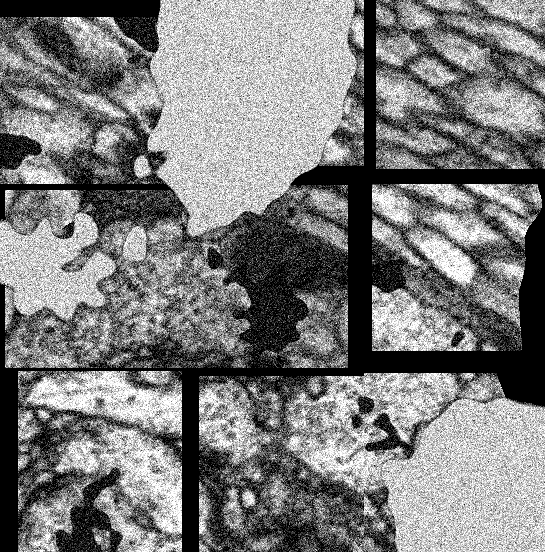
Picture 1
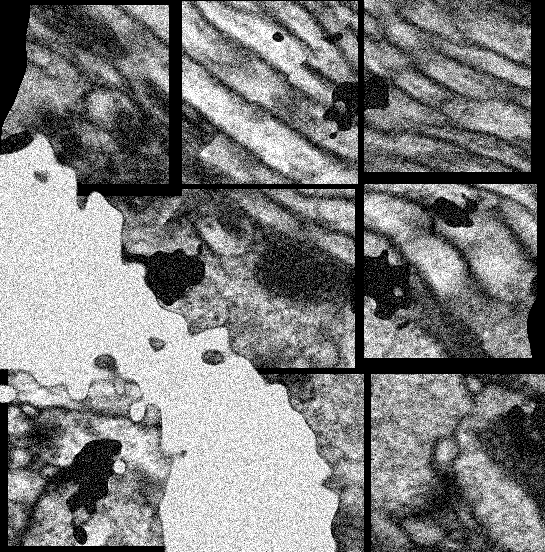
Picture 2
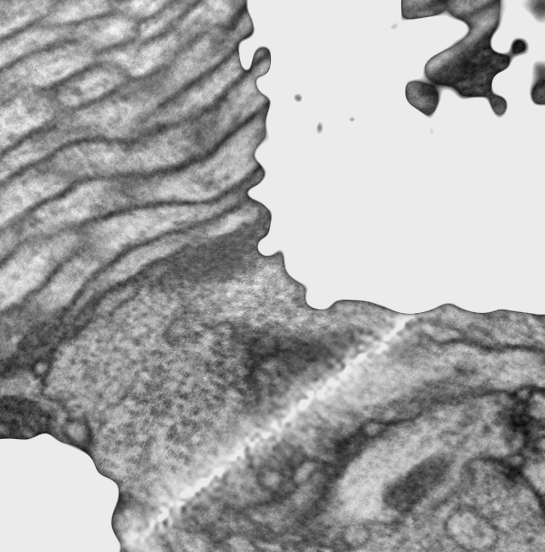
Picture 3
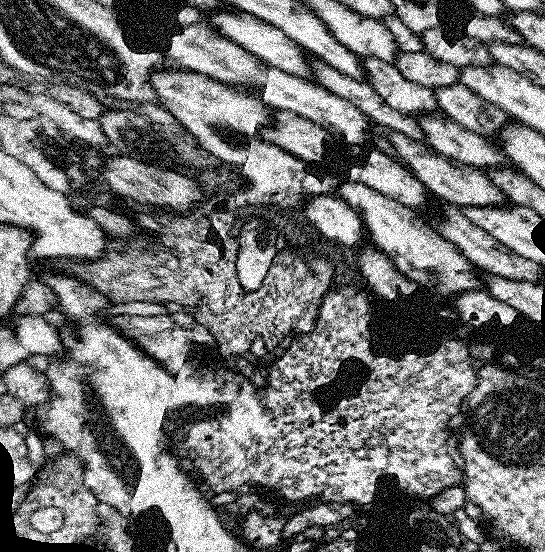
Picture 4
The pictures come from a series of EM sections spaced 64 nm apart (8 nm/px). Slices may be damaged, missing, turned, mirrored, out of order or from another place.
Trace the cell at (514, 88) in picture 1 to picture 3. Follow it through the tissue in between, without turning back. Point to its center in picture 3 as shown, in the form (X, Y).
(3, 127)

